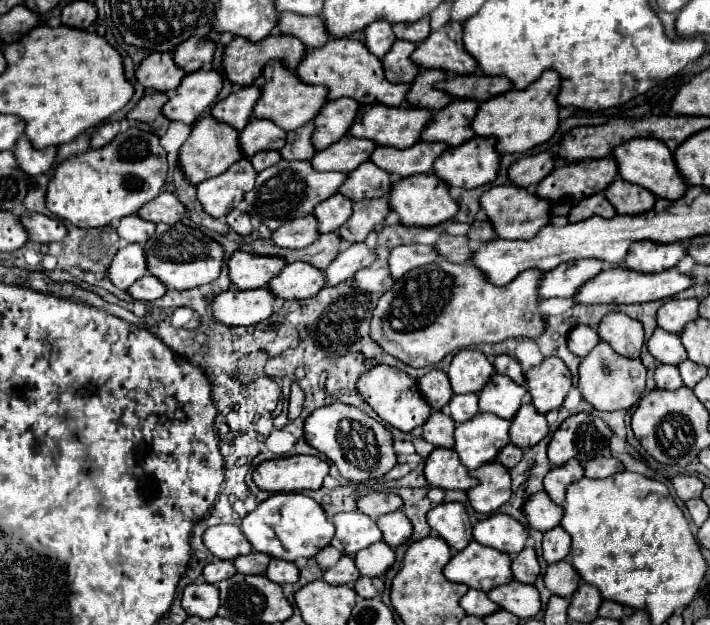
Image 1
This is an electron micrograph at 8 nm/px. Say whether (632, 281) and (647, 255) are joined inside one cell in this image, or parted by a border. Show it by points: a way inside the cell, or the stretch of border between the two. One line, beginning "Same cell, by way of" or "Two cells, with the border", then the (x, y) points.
Two cells, with the border (624, 266), (626, 268), (629, 268), (630, 270), (637, 270), (638, 272), (645, 273), (663, 272), (664, 270), (669, 270), (676, 267)

